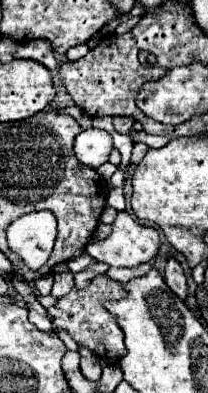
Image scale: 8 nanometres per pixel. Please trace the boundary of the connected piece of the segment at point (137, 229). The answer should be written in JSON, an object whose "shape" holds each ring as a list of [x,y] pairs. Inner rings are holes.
{"shape":[[[127,210],[117,212],[107,240],[91,242],[87,254],[109,266],[133,268],[149,262],[159,252],[159,232],[153,226],[139,224]]]}

